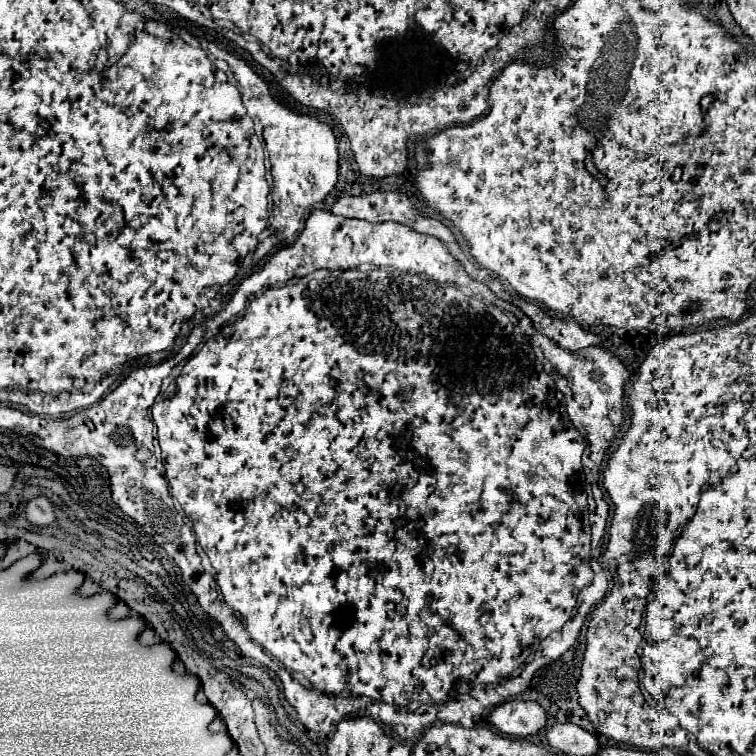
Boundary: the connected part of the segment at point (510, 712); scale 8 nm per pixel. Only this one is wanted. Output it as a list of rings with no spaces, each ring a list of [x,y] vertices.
[[[512,699],[498,705],[490,715],[490,723],[506,735],[526,737],[540,731],[546,723],[544,709],[534,701]]]

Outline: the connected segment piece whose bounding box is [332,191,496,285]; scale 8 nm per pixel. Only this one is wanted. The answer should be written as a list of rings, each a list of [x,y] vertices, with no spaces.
[[[374,191],[374,193],[362,195],[362,197],[348,197],[348,195],[346,195],[346,197],[340,197],[340,199],[332,205],[332,213],[334,213],[334,215],[342,215],[342,217],[366,219],[366,221],[372,221],[372,223],[396,221],[396,223],[404,223],[404,225],[408,225],[408,227],[414,227],[418,233],[426,233],[426,235],[432,235],[432,237],[442,239],[442,241],[448,245],[450,253],[466,267],[466,273],[468,273],[472,279],[476,279],[476,281],[480,281],[480,283],[486,283],[486,285],[494,285],[494,281],[496,281],[488,271],[480,271],[480,265],[478,265],[478,269],[476,269],[476,263],[470,261],[470,257],[462,251],[462,247],[460,247],[460,243],[456,241],[454,233],[450,231],[450,227],[446,227],[446,225],[440,223],[438,219],[424,217],[424,215],[412,205],[412,201],[410,201],[410,197],[408,197],[406,193]]]

